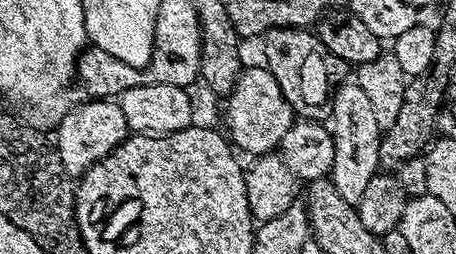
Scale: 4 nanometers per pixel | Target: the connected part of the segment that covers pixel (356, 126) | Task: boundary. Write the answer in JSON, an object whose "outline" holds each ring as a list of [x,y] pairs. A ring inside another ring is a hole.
{"outline":[[[345,82],[334,91],[331,97],[331,131],[335,142],[335,162],[331,179],[335,190],[349,204],[356,206],[367,190],[367,182],[379,172],[379,144],[383,129],[375,122],[375,113],[367,94],[359,90],[356,82]]]}

